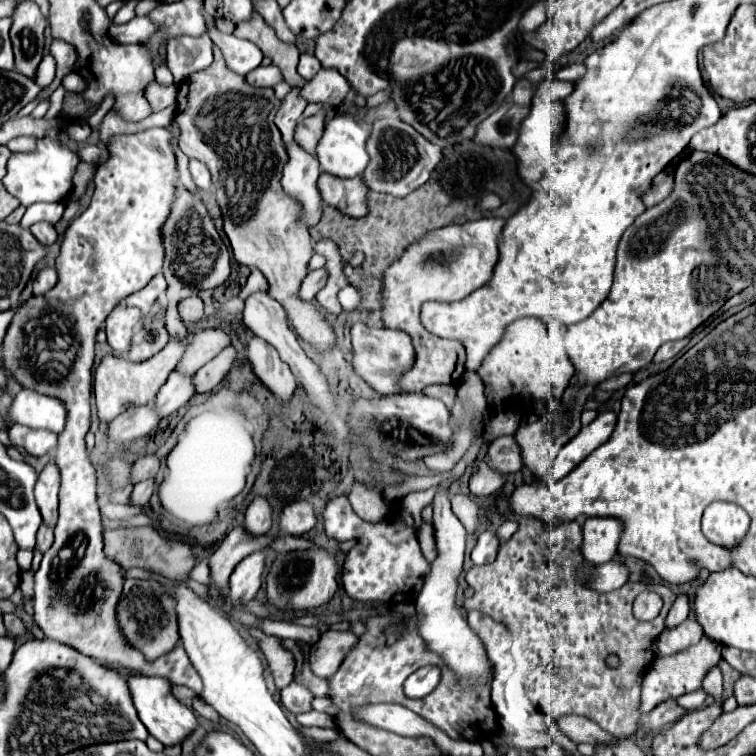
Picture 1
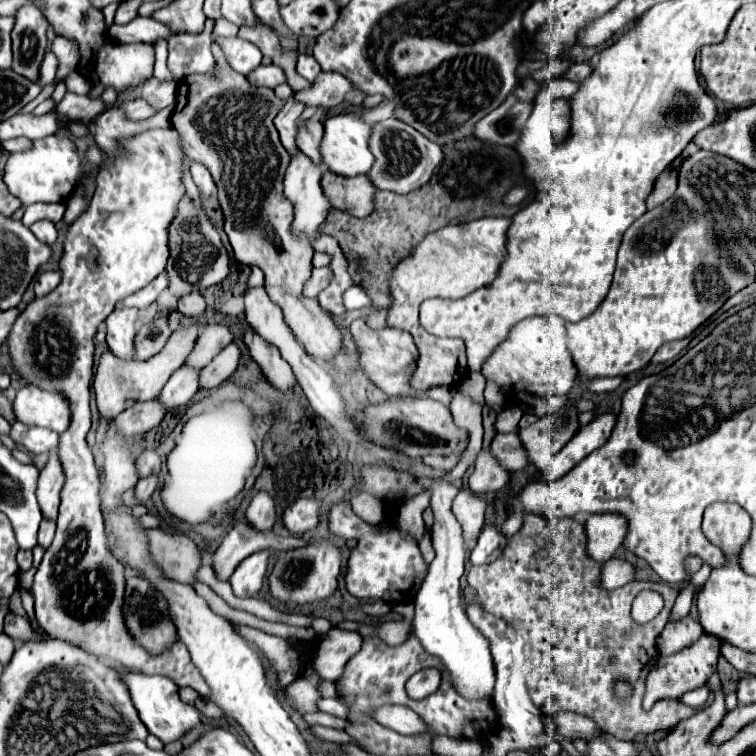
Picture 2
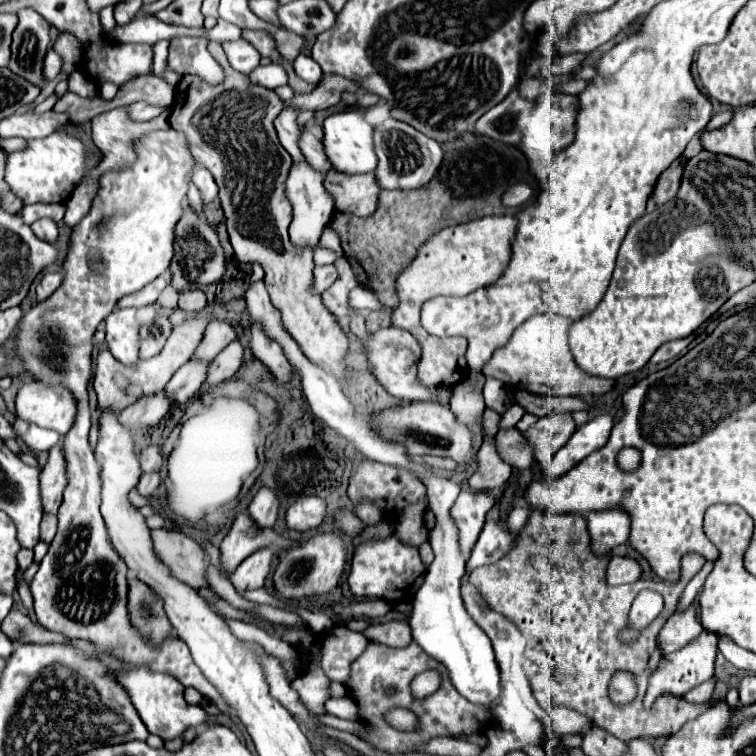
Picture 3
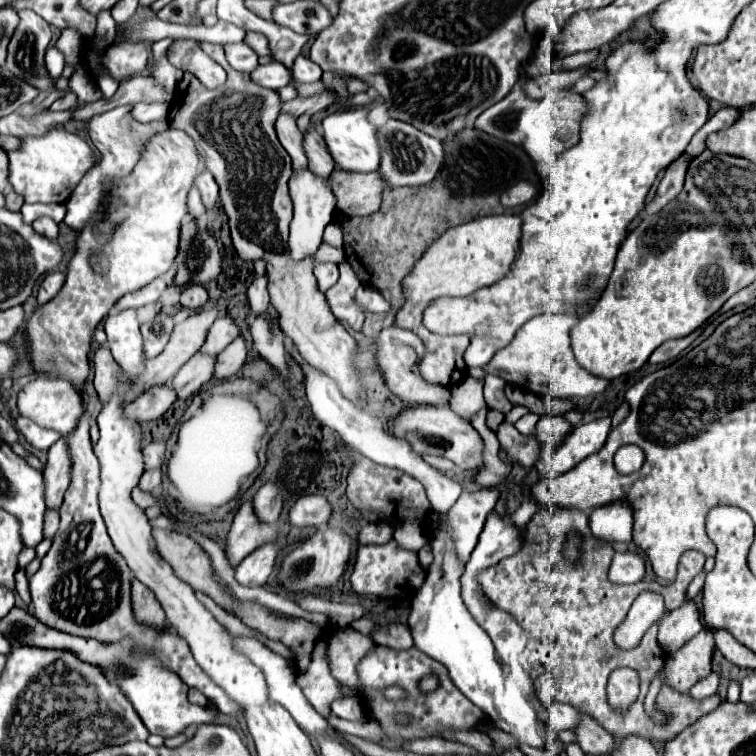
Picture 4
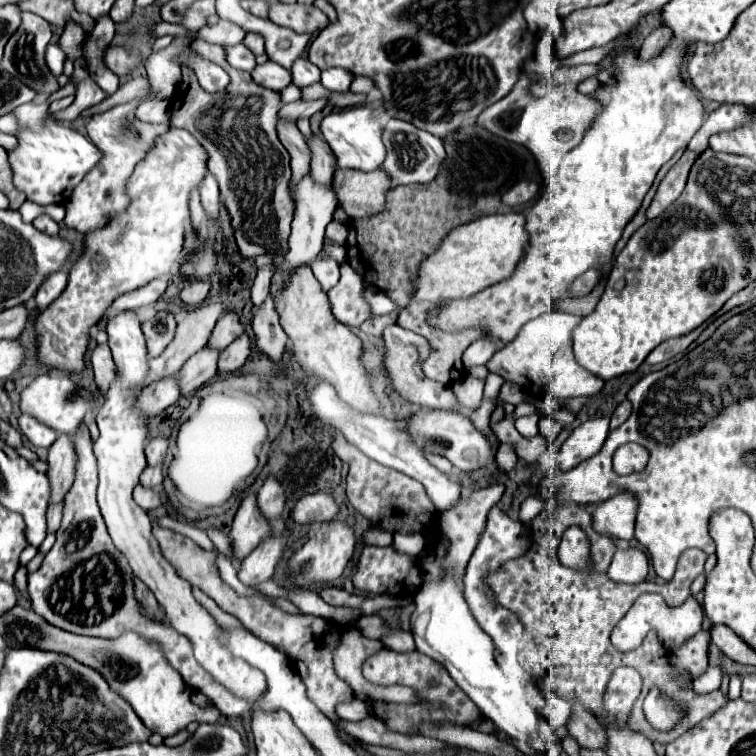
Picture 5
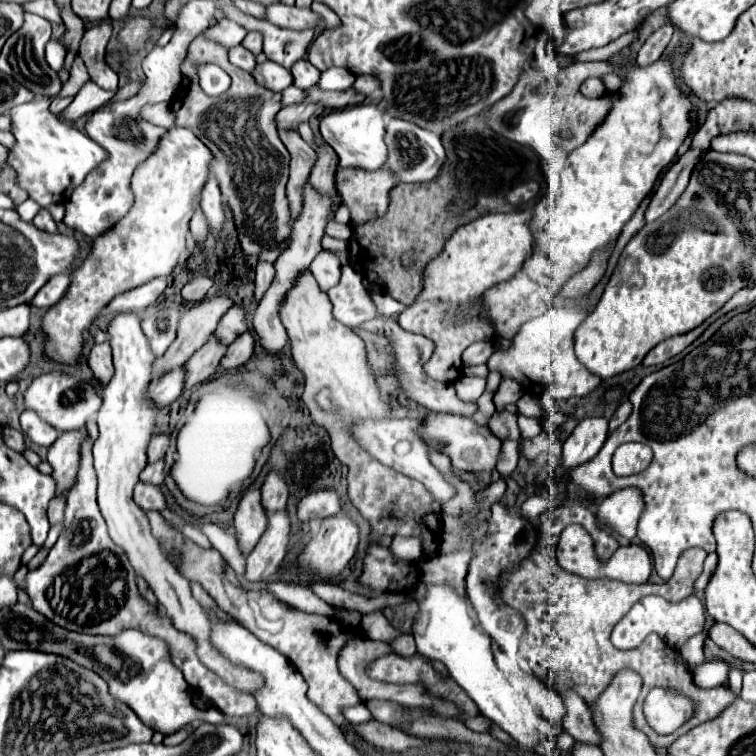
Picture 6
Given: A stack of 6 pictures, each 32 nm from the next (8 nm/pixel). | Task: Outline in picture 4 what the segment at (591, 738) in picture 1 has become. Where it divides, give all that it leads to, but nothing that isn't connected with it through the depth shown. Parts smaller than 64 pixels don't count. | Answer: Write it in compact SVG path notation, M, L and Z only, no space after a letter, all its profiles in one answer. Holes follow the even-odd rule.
M550 702L546 712L550 716L550 728L554 732L570 730L570 724L576 722L576 710L566 702Z

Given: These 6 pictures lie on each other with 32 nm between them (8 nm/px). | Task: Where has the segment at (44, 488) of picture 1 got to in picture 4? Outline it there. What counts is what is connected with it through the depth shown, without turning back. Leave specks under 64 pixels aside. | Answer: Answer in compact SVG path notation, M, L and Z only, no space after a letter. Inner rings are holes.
M62 436L48 450L48 462L46 462L46 470L42 474L46 480L48 508L58 508L62 504L64 492L68 490L70 478L72 478L72 456L70 456L66 436Z

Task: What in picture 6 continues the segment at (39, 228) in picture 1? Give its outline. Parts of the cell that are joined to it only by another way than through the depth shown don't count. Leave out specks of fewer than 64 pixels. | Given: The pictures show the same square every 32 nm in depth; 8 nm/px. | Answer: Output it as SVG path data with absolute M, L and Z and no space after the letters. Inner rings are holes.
M42 208L42 210L34 216L32 224L34 224L36 228L40 228L40 230L46 230L46 232L56 232L56 222L54 222L52 214L50 214L46 208Z

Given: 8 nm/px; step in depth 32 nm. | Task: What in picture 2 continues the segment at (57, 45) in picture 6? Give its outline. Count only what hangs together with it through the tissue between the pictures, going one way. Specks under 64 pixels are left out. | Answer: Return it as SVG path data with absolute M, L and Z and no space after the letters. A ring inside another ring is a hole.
M46 52L42 68L40 68L40 84L48 84L56 78L56 70L58 70L58 58L54 52Z

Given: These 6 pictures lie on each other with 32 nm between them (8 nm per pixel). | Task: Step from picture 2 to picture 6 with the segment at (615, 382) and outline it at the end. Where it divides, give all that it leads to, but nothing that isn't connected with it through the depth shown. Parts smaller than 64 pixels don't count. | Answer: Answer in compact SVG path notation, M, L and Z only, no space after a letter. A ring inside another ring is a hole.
M550 306L544 314L522 324L518 334L512 338L510 350L498 349L487 362L490 370L498 370L502 376L518 380L528 392L548 390L554 400L566 400L572 396L586 396L602 380L592 374L574 354L574 332L588 316L586 306Z

